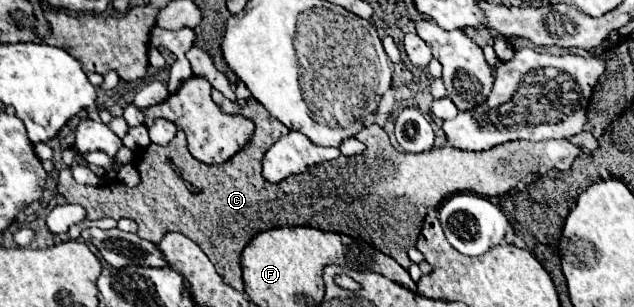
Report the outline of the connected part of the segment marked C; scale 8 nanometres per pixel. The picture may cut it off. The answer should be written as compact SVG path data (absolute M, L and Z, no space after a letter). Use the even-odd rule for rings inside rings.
M212 89L212 99L220 105L220 109L224 113L242 113L246 117L250 117L256 123L256 133L250 141L250 145L246 149L242 149L240 153L236 153L230 161L220 165L206 165L196 161L186 145L186 137L184 133L176 133L176 137L164 147L164 155L160 153L160 145L150 143L140 157L136 159L136 167L140 171L142 183L138 187L126 187L120 181L108 183L108 185L78 185L70 173L70 169L62 169L58 173L58 191L68 199L68 203L78 203L88 211L88 219L102 219L102 217L112 217L112 219L134 219L138 223L138 237L152 241L152 243L160 243L160 239L168 233L168 229L174 229L182 235L186 235L188 239L192 239L206 255L208 259L214 263L218 275L232 285L236 291L244 291L244 281L242 281L242 269L240 269L240 253L242 249L248 245L248 241L252 237L256 237L262 231L274 229L274 227L288 227L288 225L308 225L308 227L316 227L322 231L334 231L334 233L344 233L350 235L354 239L364 239L366 243L374 245L376 249L380 249L384 255L390 255L394 261L398 261L402 267L410 267L410 259L406 249L416 245L416 239L420 235L422 223L424 223L424 209L426 207L438 207L446 197L460 193L460 191L472 191L478 195L486 195L486 197L494 197L494 195L504 195L508 193L512 187L516 187L516 181L530 175L532 169L540 167L540 169L558 169L558 171L568 171L574 163L574 159L582 153L582 147L570 143L568 139L562 141L540 141L540 143L532 143L532 141L510 141L510 143L502 143L496 145L488 151L462 151L458 147L434 147L430 151L424 153L400 153L392 147L388 135L384 133L382 127L378 125L370 125L364 127L356 137L358 141L362 141L366 145L366 151L362 155L356 157L344 157L340 155L334 161L327 161L319 165L309 168L310 173L302 173L302 175L294 175L288 177L284 183L268 183L262 179L262 157L268 151L268 147L272 147L272 143L282 135L288 133L288 129L278 121L272 119L272 115L268 115L268 111L254 101L244 101L244 105L226 99L220 91ZM184 181L188 181L190 185L198 187L198 193L192 193L190 189L186 189Z

